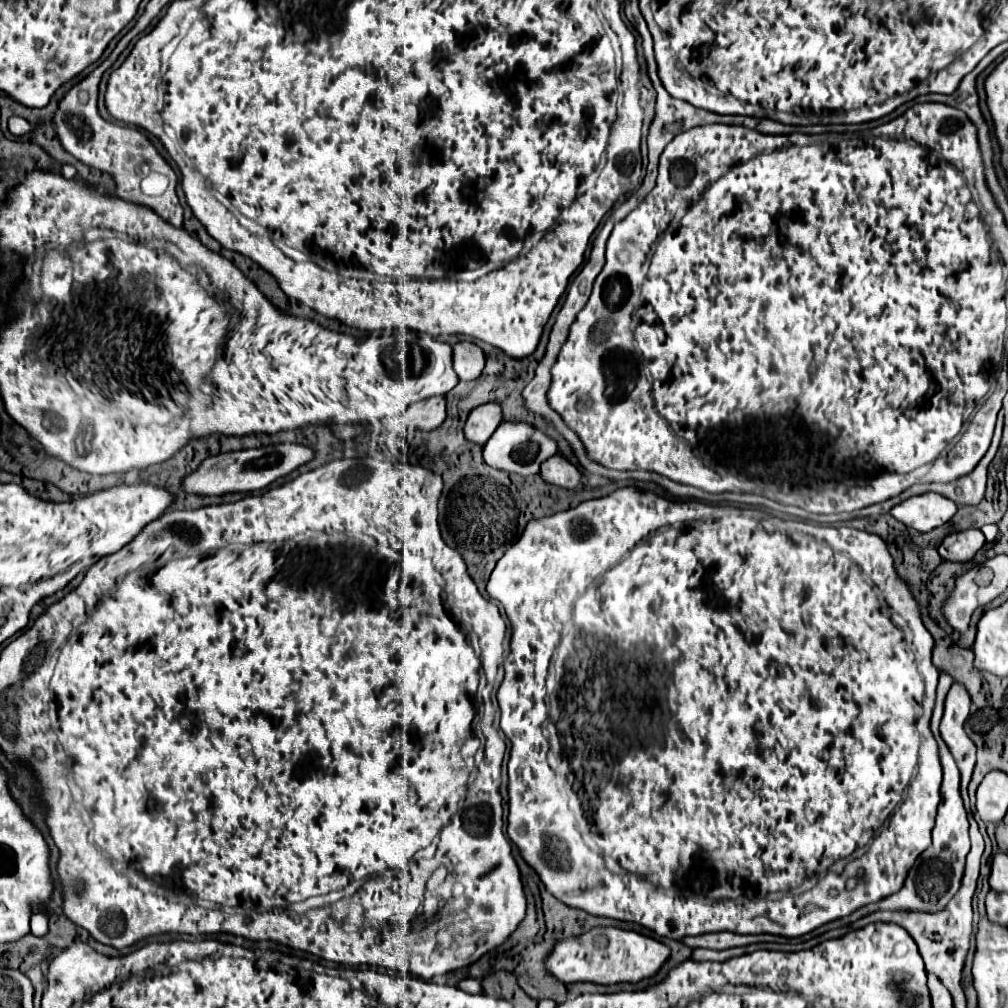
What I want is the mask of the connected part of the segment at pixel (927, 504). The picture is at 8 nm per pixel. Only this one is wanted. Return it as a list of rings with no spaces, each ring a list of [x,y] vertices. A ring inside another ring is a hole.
[[[939,493],[915,495],[891,509],[891,515],[897,521],[921,533],[945,525],[955,513],[957,513],[957,505]]]

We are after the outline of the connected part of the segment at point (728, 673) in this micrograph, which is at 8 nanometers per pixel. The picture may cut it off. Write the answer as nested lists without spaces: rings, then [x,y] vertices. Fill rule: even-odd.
[[[623,487],[623,489],[613,491],[611,495],[601,497],[601,499],[583,501],[579,507],[575,507],[571,511],[555,513],[551,517],[531,519],[527,523],[527,527],[523,529],[519,541],[513,543],[505,551],[505,555],[499,559],[497,567],[493,569],[493,573],[491,573],[489,581],[487,581],[487,593],[489,593],[489,597],[497,599],[503,605],[505,613],[507,613],[507,617],[511,621],[511,627],[513,627],[511,653],[509,653],[509,657],[505,661],[505,679],[503,679],[499,691],[497,691],[497,701],[499,701],[499,709],[501,709],[501,731],[511,741],[511,757],[509,757],[509,825],[507,825],[507,835],[519,847],[521,857],[525,859],[525,863],[531,865],[537,871],[537,875],[545,883],[547,891],[551,895],[555,895],[561,903],[565,903],[567,907],[573,907],[573,909],[581,909],[581,911],[585,911],[589,915],[595,915],[595,917],[609,917],[609,919],[617,919],[617,921],[639,923],[639,925],[651,929],[653,933],[657,933],[659,937],[669,937],[669,939],[677,939],[677,941],[683,939],[683,937],[689,937],[689,935],[719,933],[719,931],[743,931],[743,933],[781,931],[781,937],[801,937],[801,935],[805,935],[805,933],[809,933],[809,931],[813,931],[813,929],[817,929],[817,927],[821,927],[821,925],[825,925],[829,921],[835,921],[835,919],[841,919],[845,915],[851,915],[855,909],[859,909],[859,907],[863,907],[867,903],[881,901],[881,899],[897,893],[903,887],[905,877],[907,877],[909,869],[913,867],[915,859],[931,845],[931,829],[935,825],[935,813],[937,813],[937,805],[941,801],[941,797],[939,797],[939,787],[941,787],[939,751],[937,751],[937,741],[935,741],[931,729],[929,729],[929,715],[931,715],[931,709],[935,705],[935,685],[933,685],[935,681],[927,679],[927,675],[923,673],[923,671],[927,671],[925,667],[931,669],[933,637],[931,637],[931,633],[925,629],[925,625],[921,621],[919,603],[911,595],[907,583],[903,579],[899,579],[899,575],[895,573],[893,557],[891,557],[891,553],[887,549],[887,543],[879,535],[873,535],[873,533],[867,533],[867,531],[859,531],[859,529],[851,529],[851,527],[836,527],[840,522],[844,521],[825,524],[824,521],[823,523],[818,523],[815,521],[785,518],[781,514],[778,514],[775,509],[771,510],[763,506],[731,504],[727,502],[723,503],[723,507],[703,505],[699,501],[681,501],[679,503],[679,501],[671,501],[671,499],[659,497],[659,495],[651,493],[651,491],[639,491],[635,487]],[[751,613],[757,613],[755,615],[755,623],[747,619]],[[552,669],[557,677],[561,677],[561,680],[559,680],[561,683],[559,683],[559,689],[557,689],[559,717],[553,721],[555,731],[557,731],[557,743],[551,745],[550,749],[549,737],[546,738],[541,733],[541,727],[548,719],[548,707],[545,702],[545,697],[547,696],[546,681]],[[555,771],[557,773],[567,773],[567,783],[571,781],[571,787],[573,787],[573,791],[577,795],[577,803],[581,801],[581,805],[583,805],[581,815],[579,815],[579,811],[575,811],[576,800],[573,799],[573,795],[563,795],[563,791],[559,791],[559,779],[555,779]],[[869,843],[873,843],[873,849],[867,849],[867,853],[863,857],[849,861],[845,865],[845,869],[843,869],[841,875],[835,875],[835,873],[829,871],[811,891],[805,891],[801,895],[787,895],[787,897],[777,899],[777,901],[767,899],[771,893],[779,893],[779,891],[801,887],[805,879],[817,877],[819,873],[827,871],[835,861],[851,857],[851,853],[855,851],[855,847],[865,847]],[[745,905],[747,905],[747,911],[751,911],[751,917],[743,917],[743,907]],[[753,917],[755,919],[759,917],[759,929],[757,931],[753,931]]]

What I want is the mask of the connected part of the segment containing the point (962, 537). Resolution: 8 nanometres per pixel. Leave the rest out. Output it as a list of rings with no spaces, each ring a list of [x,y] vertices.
[[[967,529],[967,531],[957,531],[957,533],[949,533],[941,545],[939,545],[939,553],[945,561],[971,561],[973,555],[983,547],[985,537],[979,529]]]

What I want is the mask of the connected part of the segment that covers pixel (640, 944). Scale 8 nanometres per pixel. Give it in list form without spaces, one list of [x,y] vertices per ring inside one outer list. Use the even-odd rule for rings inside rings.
[[[597,927],[587,935],[559,941],[555,945],[555,951],[547,957],[547,971],[551,971],[551,975],[561,979],[563,983],[575,981],[591,981],[599,985],[639,983],[641,979],[659,973],[669,955],[671,949],[665,943],[655,941],[651,937],[617,927]]]

